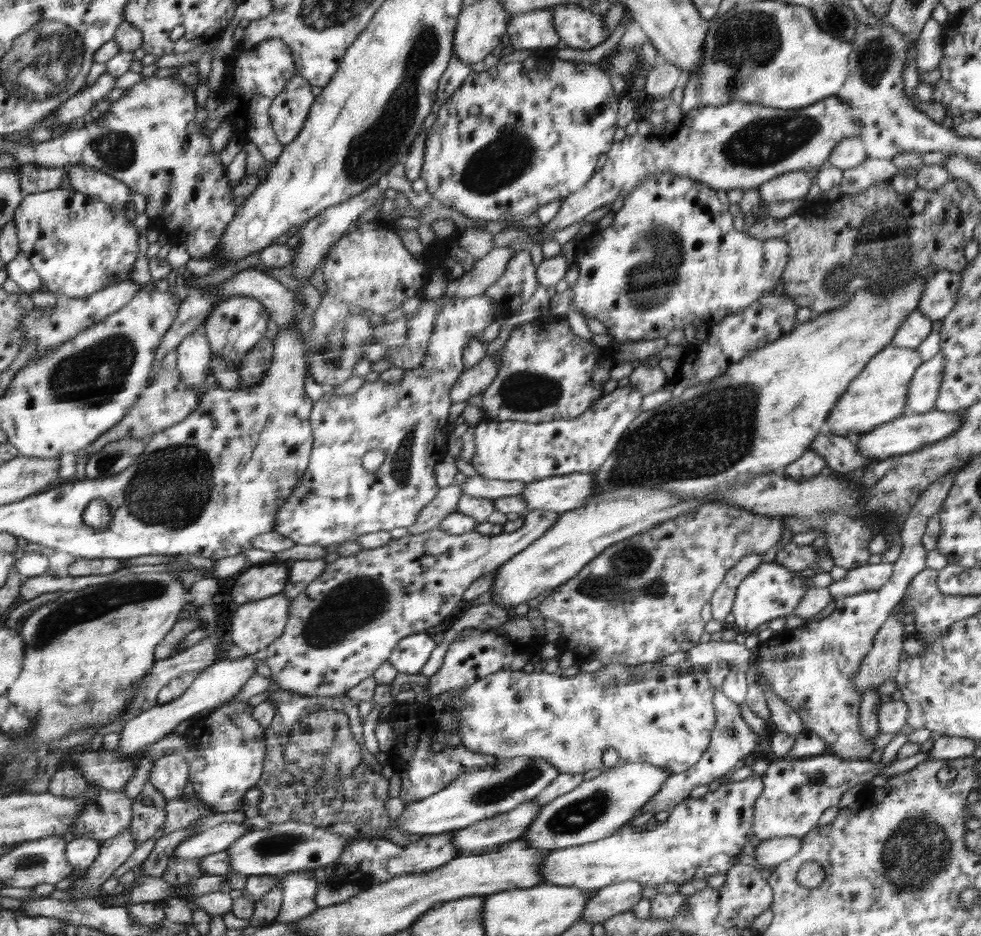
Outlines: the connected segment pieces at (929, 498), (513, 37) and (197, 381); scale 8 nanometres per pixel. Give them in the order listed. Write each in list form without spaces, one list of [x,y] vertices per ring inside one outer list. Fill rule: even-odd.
[[[954,469],[954,471],[950,471],[946,477],[942,477],[942,479],[933,482],[927,490],[923,492],[921,498],[918,499],[918,502],[912,507],[912,510],[908,513],[907,519],[901,528],[901,532],[899,534],[898,542],[902,544],[901,553],[898,556],[897,560],[893,563],[893,573],[892,576],[888,579],[888,582],[882,588],[879,588],[875,591],[868,592],[859,592],[855,595],[850,596],[837,596],[836,597],[836,607],[834,612],[830,614],[830,616],[826,616],[825,619],[821,619],[818,621],[809,621],[806,620],[800,627],[795,629],[784,629],[782,631],[782,668],[780,668],[780,662],[776,662],[776,660],[768,660],[768,662],[764,662],[764,642],[760,642],[760,645],[754,649],[754,653],[751,653],[750,664],[754,665],[761,674],[761,677],[767,682],[767,685],[772,687],[772,692],[776,693],[776,696],[779,696],[784,702],[787,702],[798,714],[801,718],[802,724],[804,725],[804,729],[807,729],[808,732],[812,732],[812,734],[816,734],[826,742],[826,749],[823,754],[830,755],[838,755],[844,757],[846,760],[852,759],[866,759],[868,756],[874,751],[874,746],[876,743],[876,738],[879,736],[881,732],[877,732],[877,736],[875,738],[871,738],[871,740],[866,740],[860,734],[859,731],[859,708],[863,695],[861,692],[858,692],[853,685],[854,675],[857,673],[858,667],[862,664],[864,657],[868,654],[868,651],[872,648],[874,637],[876,633],[880,630],[880,627],[884,624],[884,621],[890,616],[895,606],[899,606],[901,604],[902,597],[906,592],[908,583],[916,576],[917,572],[924,570],[925,560],[927,557],[927,550],[924,548],[922,544],[922,537],[924,536],[924,531],[926,530],[928,521],[939,512],[941,504],[943,500],[947,497],[951,486],[953,485],[954,479],[956,478],[958,471],[960,469]]]
[[[538,9],[511,17],[507,33],[516,50],[543,49],[560,42],[552,9]]]
[[[198,331],[186,336],[175,352],[176,368],[183,383],[194,388],[194,391],[200,391],[208,375],[212,374],[210,344],[206,334]]]

